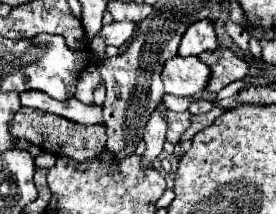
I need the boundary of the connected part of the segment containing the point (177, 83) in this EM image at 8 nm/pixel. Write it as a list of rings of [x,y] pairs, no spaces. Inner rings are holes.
[[[174,56],[162,68],[164,92],[174,96],[192,96],[206,88],[210,78],[210,68],[200,62],[198,56]]]

